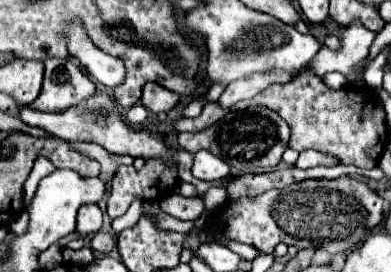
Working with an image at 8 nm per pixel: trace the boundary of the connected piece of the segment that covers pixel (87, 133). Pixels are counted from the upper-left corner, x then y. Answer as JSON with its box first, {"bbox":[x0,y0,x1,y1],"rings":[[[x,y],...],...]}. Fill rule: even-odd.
{"bbox":[19,92,209,196],"rings":[[[97,92],[95,96],[91,96],[91,100],[85,100],[81,106],[69,108],[69,110],[63,112],[63,114],[39,112],[39,110],[31,110],[29,106],[23,106],[21,112],[19,112],[19,118],[21,118],[25,124],[29,124],[29,126],[39,126],[39,128],[43,128],[43,130],[55,134],[55,136],[61,138],[61,140],[93,142],[93,144],[103,146],[103,148],[109,150],[109,152],[115,152],[115,154],[129,154],[129,156],[133,156],[133,158],[139,158],[139,156],[143,156],[145,160],[159,158],[159,160],[163,160],[165,164],[175,166],[181,180],[195,184],[201,196],[203,196],[203,192],[209,188],[207,182],[195,180],[192,176],[191,167],[193,165],[193,154],[185,152],[185,150],[175,150],[175,152],[173,152],[173,150],[167,148],[161,140],[157,140],[151,132],[145,132],[145,130],[141,130],[141,128],[133,128],[133,126],[123,124],[119,104],[115,104],[113,98],[111,98],[109,94]]]}

